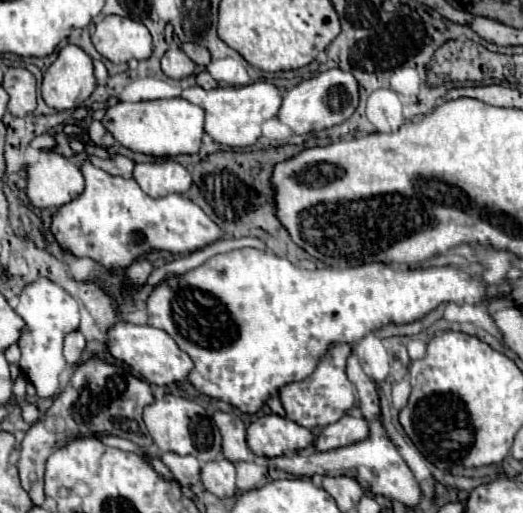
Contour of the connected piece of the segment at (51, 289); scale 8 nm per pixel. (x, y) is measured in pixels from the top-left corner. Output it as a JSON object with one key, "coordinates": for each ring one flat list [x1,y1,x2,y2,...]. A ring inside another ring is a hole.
{"coordinates":[[36,281,24,289,20,295,20,303,16,307,16,313,26,323,26,333,22,333,18,345,22,351,20,357,20,371,24,377,30,379,30,383,36,387,38,397,54,397,60,389,60,375,66,369,66,359,62,355,62,343,64,337,78,329,80,325,80,309,78,303,62,291,52,281]]}

